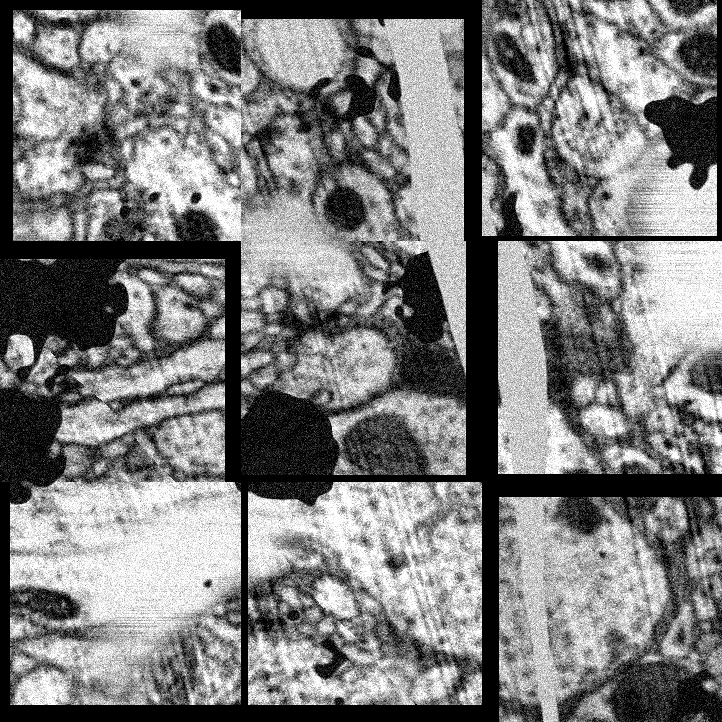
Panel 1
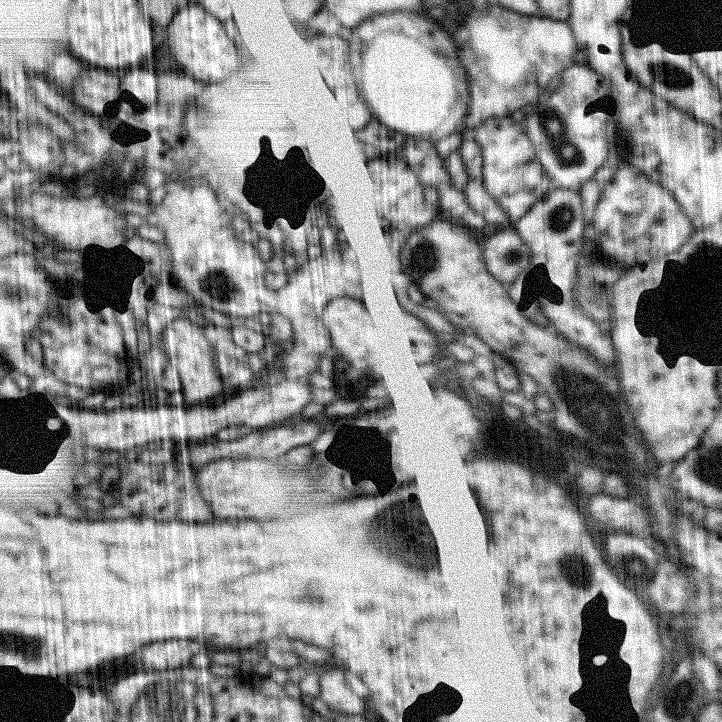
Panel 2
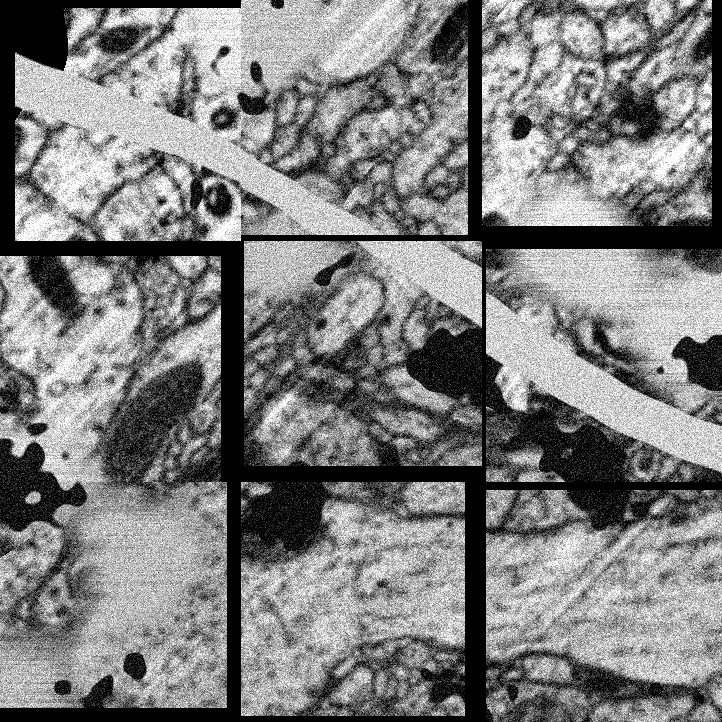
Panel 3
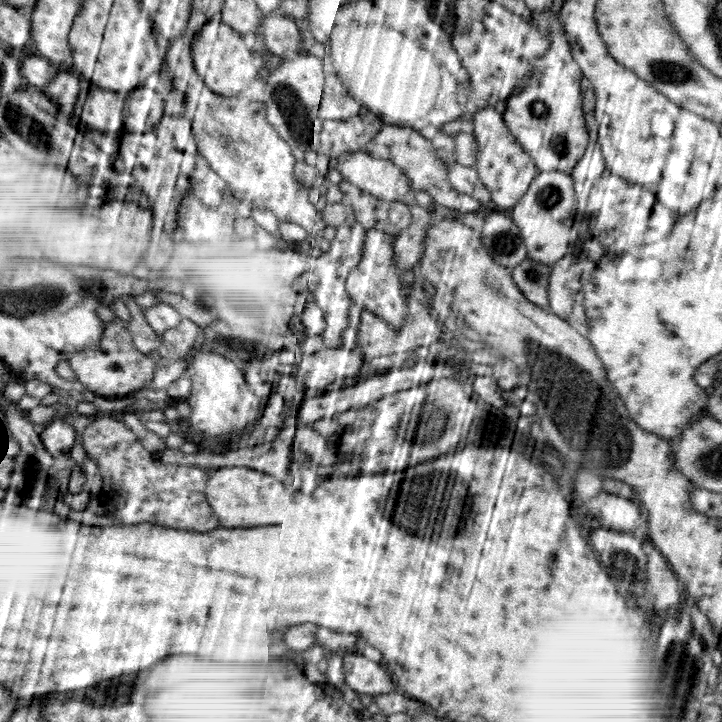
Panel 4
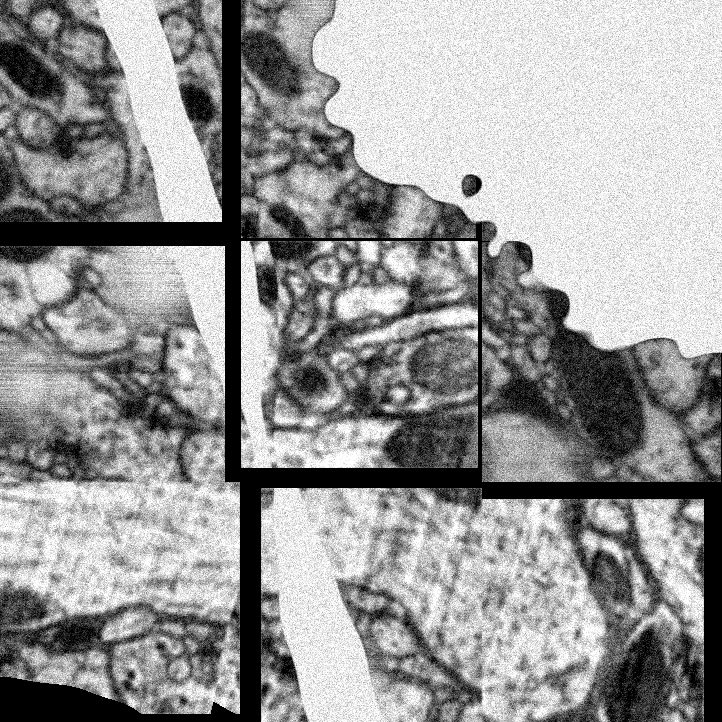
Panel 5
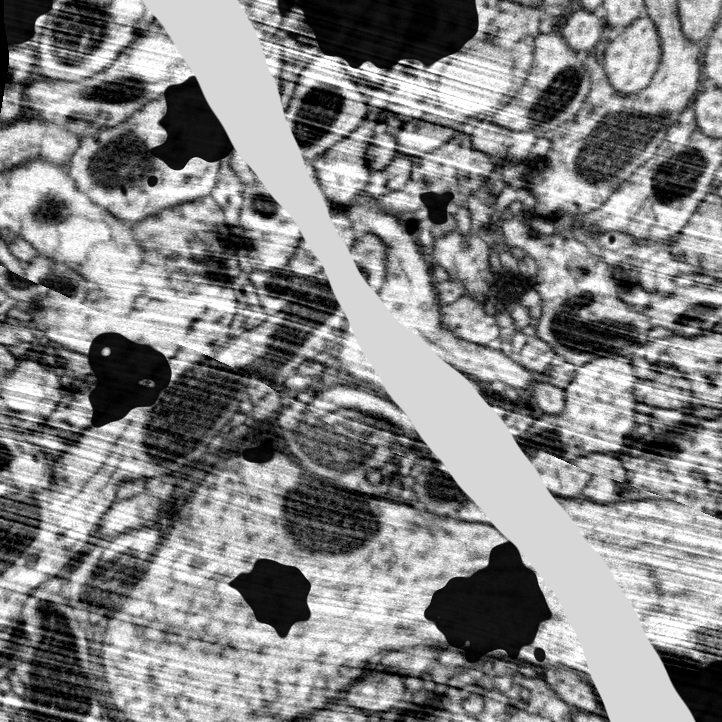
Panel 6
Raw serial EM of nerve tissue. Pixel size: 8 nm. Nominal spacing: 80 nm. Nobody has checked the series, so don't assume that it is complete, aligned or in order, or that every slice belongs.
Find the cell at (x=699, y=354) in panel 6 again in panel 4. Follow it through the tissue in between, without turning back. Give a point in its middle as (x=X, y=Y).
(x=114, y=369)

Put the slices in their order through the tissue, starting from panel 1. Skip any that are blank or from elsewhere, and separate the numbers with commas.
1, 2, 3, 4, 5, 6

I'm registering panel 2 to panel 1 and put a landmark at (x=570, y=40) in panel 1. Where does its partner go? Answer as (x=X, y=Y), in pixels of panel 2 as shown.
(x=625, y=124)

